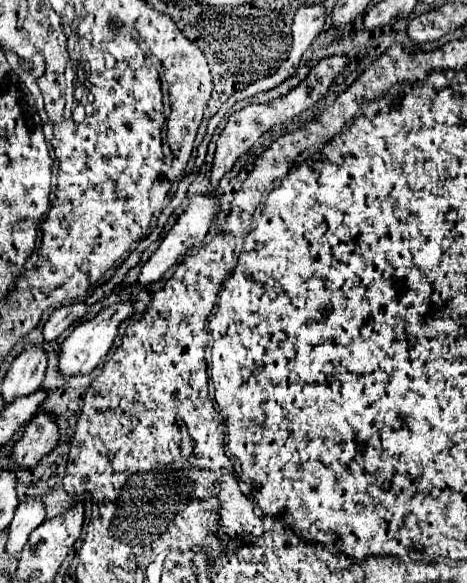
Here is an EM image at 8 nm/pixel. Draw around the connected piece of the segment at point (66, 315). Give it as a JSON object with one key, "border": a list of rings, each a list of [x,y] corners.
{"border":[[[95,291],[87,298],[87,301],[78,302],[76,304],[68,304],[68,306],[60,306],[52,312],[52,316],[48,318],[48,322],[44,324],[44,340],[50,342],[54,338],[58,338],[70,324],[74,324],[78,318],[82,318],[86,314],[87,306],[93,305],[100,301],[96,299]]]}

